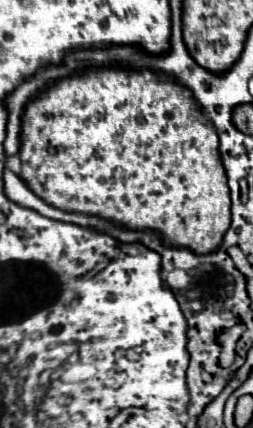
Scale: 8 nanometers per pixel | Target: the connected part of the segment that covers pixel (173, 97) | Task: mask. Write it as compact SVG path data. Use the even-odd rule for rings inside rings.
M89 70L81 76L71 76L55 82L51 88L43 90L43 94L29 102L23 114L23 134L21 134L21 178L27 182L27 186L45 202L67 210L67 212L85 212L95 214L101 218L109 218L115 224L123 224L133 230L153 228L159 234L163 234L165 244L169 246L185 246L199 254L207 254L219 248L225 230L231 222L231 198L227 188L225 170L221 166L221 158L217 154L219 138L211 122L201 114L201 108L193 102L193 96L189 90L173 82L169 76L161 76L155 72L125 72L125 70Z

